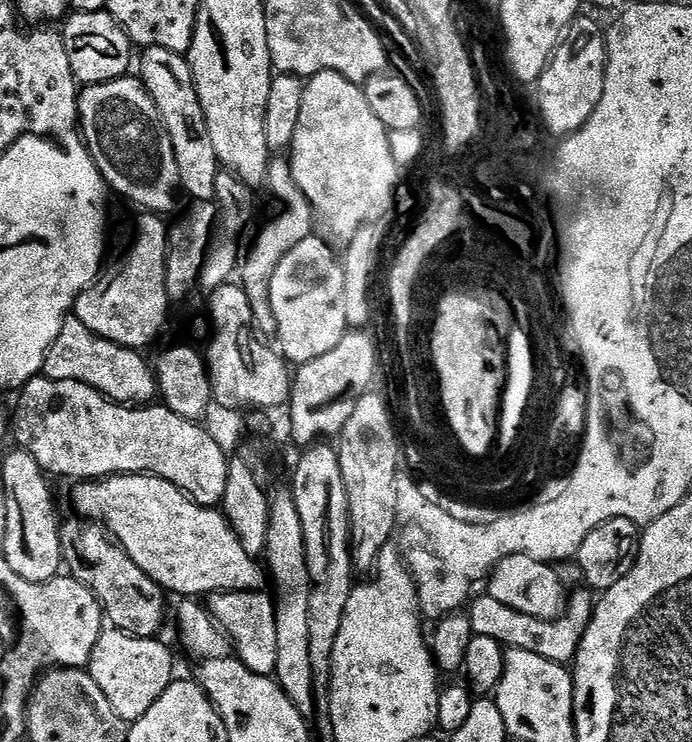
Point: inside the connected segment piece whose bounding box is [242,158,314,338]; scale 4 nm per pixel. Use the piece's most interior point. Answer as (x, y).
(295, 222)

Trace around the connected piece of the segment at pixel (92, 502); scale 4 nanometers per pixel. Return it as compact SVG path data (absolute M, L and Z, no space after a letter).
M117 474L102 480L90 480L87 482L80 482L75 485L76 489L72 492L72 504L77 508L79 515L85 521L95 522L97 525L103 526L108 535L126 550L126 554L130 554L130 558L134 558L134 562L138 562L138 566L142 566L142 570L154 582L158 582L165 593L173 594L177 592L177 597L180 598L200 598L205 594L213 592L250 592L261 587L260 584L265 583L266 576L260 568L256 565L257 561L242 548L242 542L238 538L238 534L224 517L223 511L216 508L204 508L201 504L195 504L193 500L184 495L184 491L178 486L174 486L168 480L163 480L160 476L149 476L147 474Z

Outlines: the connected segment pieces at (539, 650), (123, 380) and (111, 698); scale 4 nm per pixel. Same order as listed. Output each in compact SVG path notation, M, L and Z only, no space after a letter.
M580 586L573 596L571 593L567 597L566 614L561 615L557 620L530 618L530 614L510 610L510 606L502 606L502 602L497 602L487 594L480 594L480 597L475 600L476 597L471 601L466 612L475 635L482 638L494 638L504 645L505 649L530 650L530 654L538 654L538 658L546 658L555 664L568 666L575 661L576 652L580 649L582 638L590 626L597 597L587 587Z
M69 318L64 321L58 338L54 338L54 346L50 346L50 350L46 354L43 375L62 382L82 382L96 392L108 397L108 399L113 400L115 404L148 406L157 399L158 381L153 365L151 363L147 364L140 356L143 355L137 349L124 348L121 344L103 340L101 336L95 336L90 330L86 330L86 326L82 326L80 320Z
M105 627L92 651L92 661L87 671L98 682L102 694L120 717L129 722L142 718L162 698L173 682L172 652L163 644L163 639L147 640L132 636L120 628Z

